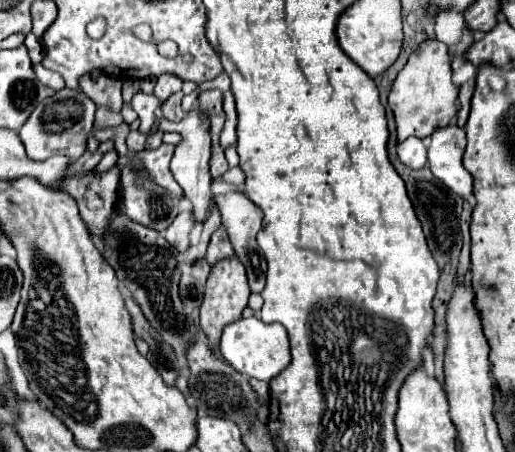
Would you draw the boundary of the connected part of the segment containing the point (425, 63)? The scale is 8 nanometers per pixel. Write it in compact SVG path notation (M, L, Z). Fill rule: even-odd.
M425 41L415 53L411 53L407 65L393 81L389 105L397 123L397 143L411 135L425 139L435 129L449 125L451 117L457 113L457 89L451 83L451 59L447 45L439 41Z

